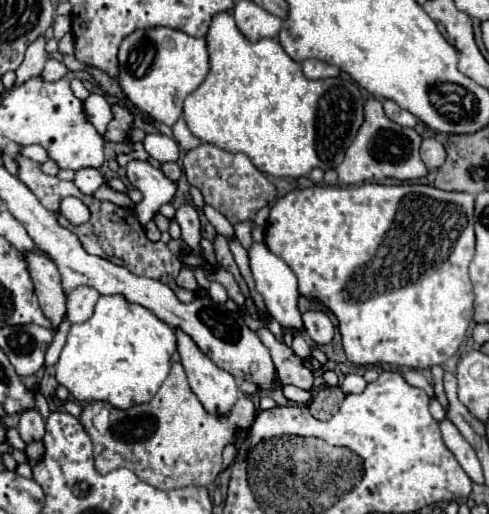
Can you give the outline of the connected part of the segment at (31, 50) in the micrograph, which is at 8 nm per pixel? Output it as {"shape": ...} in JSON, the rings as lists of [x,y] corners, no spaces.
{"shape":[[[38,38],[36,42],[32,42],[26,50],[26,58],[24,62],[20,64],[20,68],[16,70],[16,86],[20,86],[22,82],[34,78],[34,76],[40,76],[42,70],[44,70],[44,64],[48,60],[48,54],[44,52],[44,44],[46,40],[44,38]]]}

